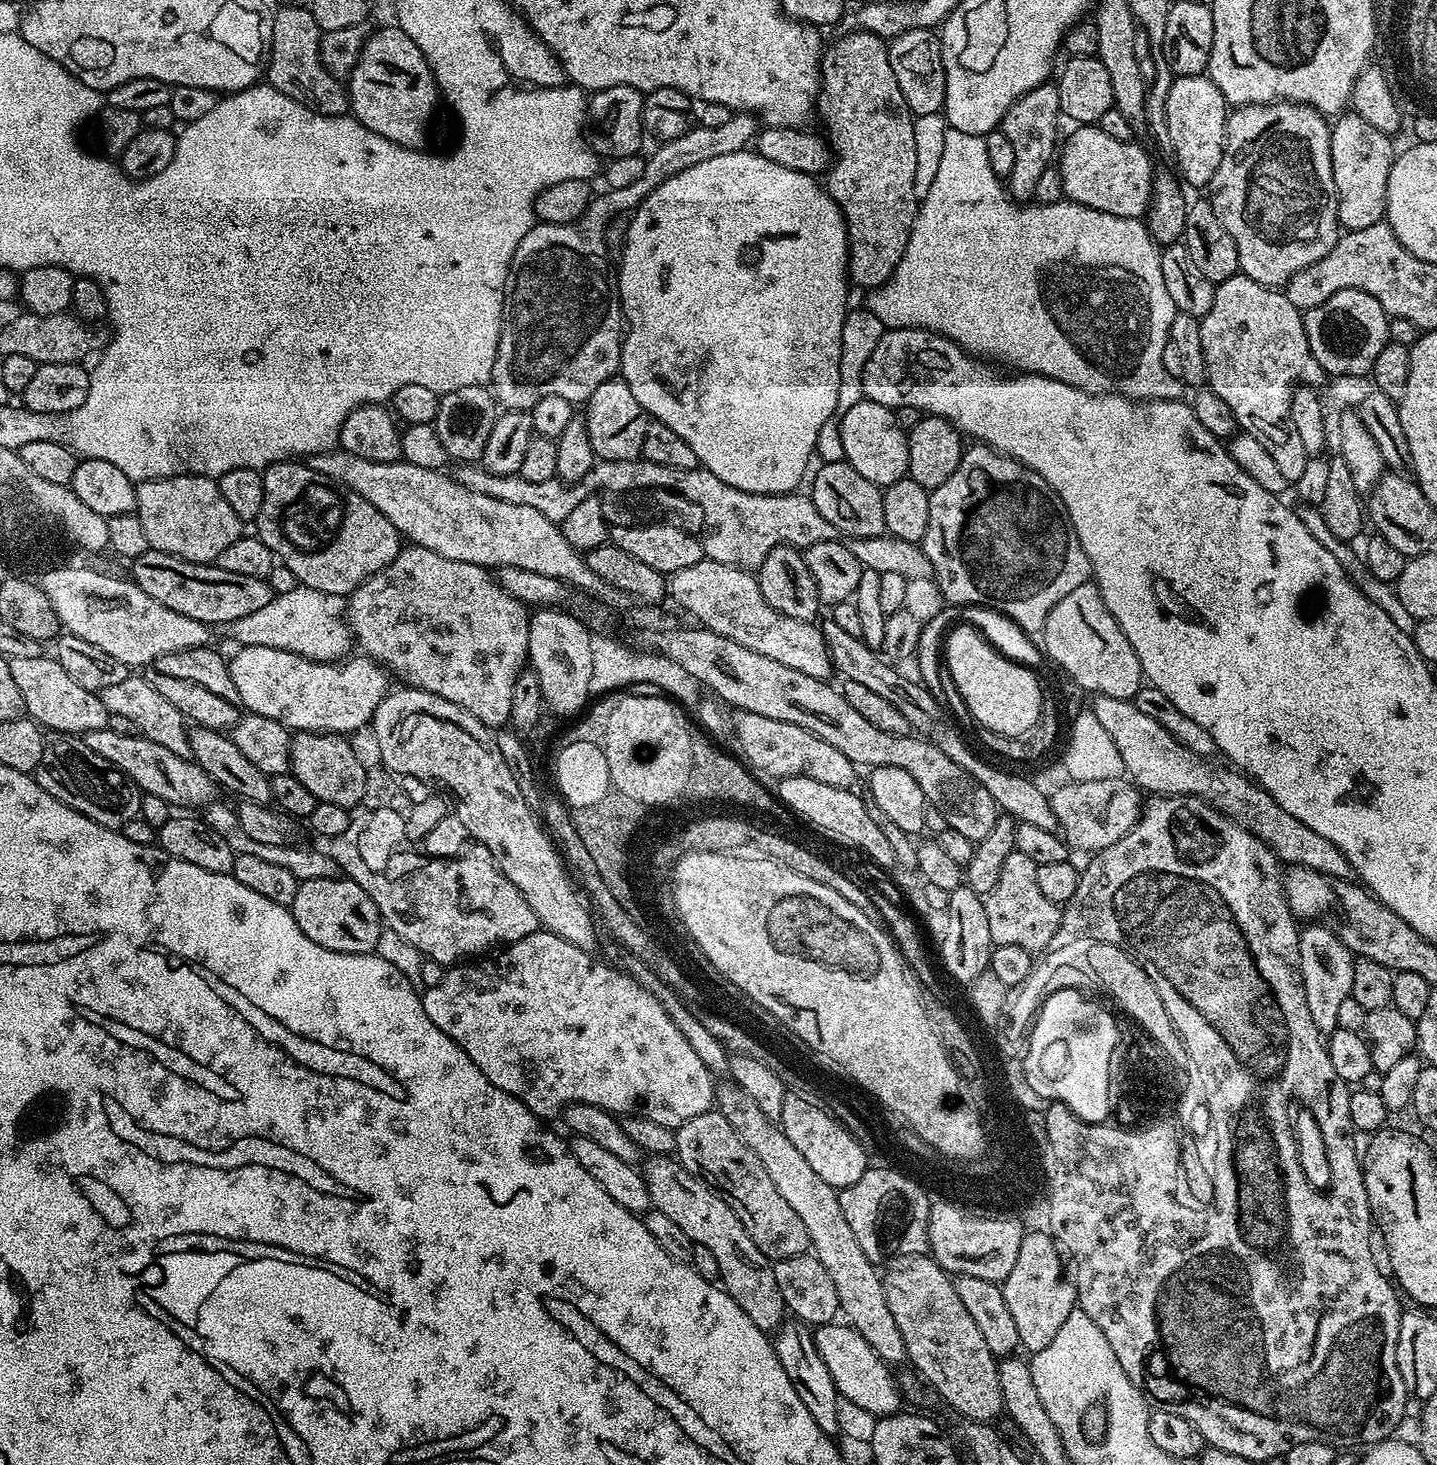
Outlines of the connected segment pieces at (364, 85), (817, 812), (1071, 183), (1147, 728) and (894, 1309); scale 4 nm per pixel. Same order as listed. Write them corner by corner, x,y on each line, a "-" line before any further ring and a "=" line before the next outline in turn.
399,26
391,27
380,28
369,35
354,70
347,78
350,112
358,122
362,122
362,126
374,130
374,134
382,134
382,138
407,148
423,149
427,145
424,143
428,140
428,131
432,128
436,103
439,105
442,97
436,87
436,75
432,73
432,67
426,62
422,50
418,50
414,38
410,38
410,34
406,34
=
786,778
779,781
778,799
785,809
797,812
804,820
809,820
816,828
821,828
828,836
833,836
840,844
849,844
860,852
865,852
876,864
884,868
892,868
896,860
894,851
890,847
882,831
867,814
866,800
863,795
855,796
852,788
838,786
822,786
814,782
814,778
=
1080,126
1072,131
1076,132
1069,134
1068,141
1065,144
1063,141
1058,152
1063,195
1087,208
1118,214
1118,218
1143,217
1147,213
1148,205
1152,203
1154,179
1154,167
1152,168
1152,160
1148,157
1147,150
1139,148
1132,140
1118,142
1118,138
1110,138
1110,134
1106,134
1098,126
=
1096,696
1090,704
1090,711
1102,727
1110,734
1119,756
1122,758
1124,776
1145,793
1153,792
1156,796
1197,796
1208,804
1213,804
1217,813
1241,824
1247,832
1254,834
1276,859
1288,866
1309,868
1335,882
1348,880
1353,875
1350,862
1334,846
1326,842
1322,834
1310,830
1306,822
1298,822
1287,810
1282,810
1270,794
1253,782
1247,775
1227,767
1215,768
1201,753
1191,752
1182,746
1150,714
1142,714
1132,700
1119,700
1109,696
=
931,1255
922,1256
901,1256
898,1262
887,1273
883,1273
884,1293
886,1294
886,1306
890,1306
890,1314
894,1314
894,1322
898,1322
898,1330
902,1330
902,1342
906,1342
906,1356
918,1371
924,1375
924,1380
957,1412
958,1415
964,1416
965,1421
995,1421
996,1415
1004,1412
1004,1399
1002,1398
1002,1390
1000,1389
1000,1370
998,1367
997,1357
992,1355
990,1346
986,1346
986,1342
982,1338
982,1333
978,1331
978,1325
975,1324
974,1318
970,1318
970,1314
964,1307
962,1301
958,1298
958,1294
954,1291
952,1285
953,1277
945,1272
943,1268
937,1266

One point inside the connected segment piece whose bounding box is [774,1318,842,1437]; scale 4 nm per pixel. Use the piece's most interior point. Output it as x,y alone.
795,1345

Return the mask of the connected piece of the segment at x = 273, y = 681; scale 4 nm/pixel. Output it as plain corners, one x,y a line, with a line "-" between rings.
245,644
235,650
237,652
228,660
228,669
241,705
253,716
274,718
274,722
293,733
349,734
359,728
367,729
372,715
390,691
389,673
363,654
329,662
311,660
274,646

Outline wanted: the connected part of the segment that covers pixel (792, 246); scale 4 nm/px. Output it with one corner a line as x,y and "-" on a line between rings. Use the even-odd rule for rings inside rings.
745,150
743,152
731,152
730,154
721,154
719,158
706,158
706,162
698,162
698,166
690,166
690,170
682,170
682,174
674,174
666,182
662,182
643,200
639,208
631,213
629,230
625,235
623,251
618,256
618,291
620,293
620,306
623,319
626,321
626,331
622,336
620,345
620,371
619,375
628,383
630,390
634,390
634,398
638,398
638,403
648,412
652,420
660,420
690,450
694,450
697,461
703,467
709,468
722,482
734,486
738,490
747,492
766,492
774,496
780,496
784,492
795,492
801,486
800,479
804,476
804,471
808,468
808,463
813,462
816,443
818,442
818,432
827,421
836,416
836,406
838,404
839,394
839,354
842,353
842,328
844,317
850,311
848,304
848,288
850,289
850,277
848,274
848,227
844,221
844,215
840,212
840,207
834,203
829,196
827,187
820,184
815,175
790,170
786,166
778,166
770,162
770,158
762,158
754,150

